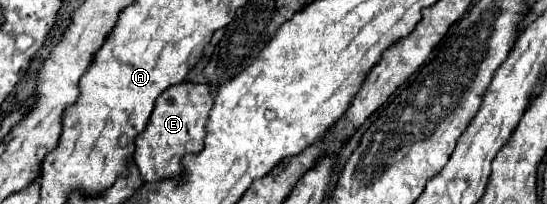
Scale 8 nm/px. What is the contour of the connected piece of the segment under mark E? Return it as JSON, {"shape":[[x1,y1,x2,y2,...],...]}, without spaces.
{"shape":[[183,81,183,83,171,85,159,95,145,131,135,139,133,161,139,167,143,181,161,181,161,179,181,177,181,157,203,149,203,139,207,133,205,127,207,127,211,107,213,107,211,87,201,83]]}

